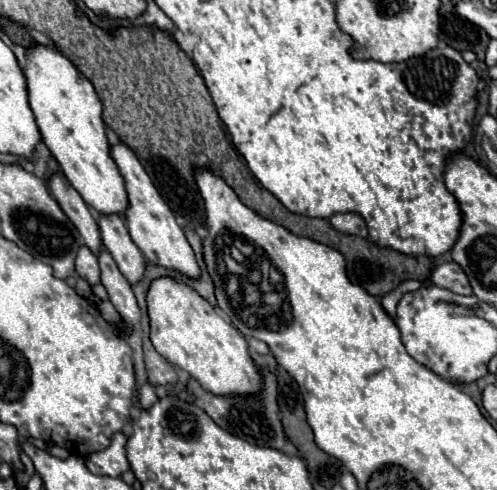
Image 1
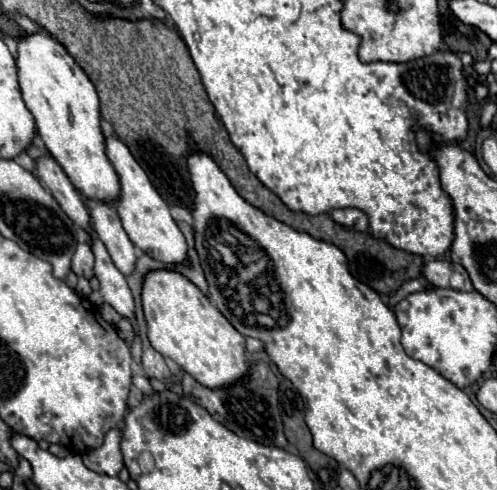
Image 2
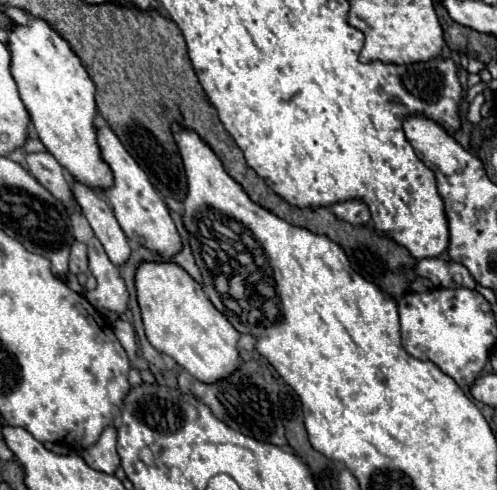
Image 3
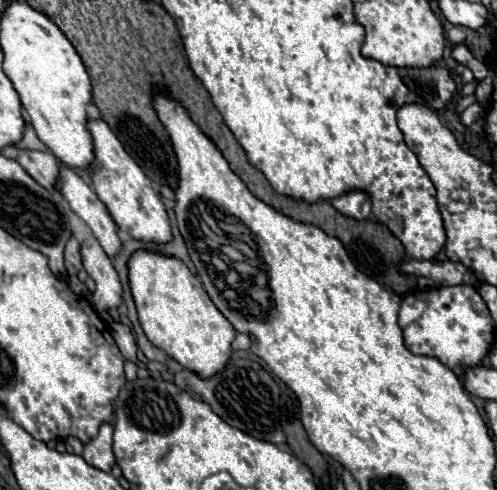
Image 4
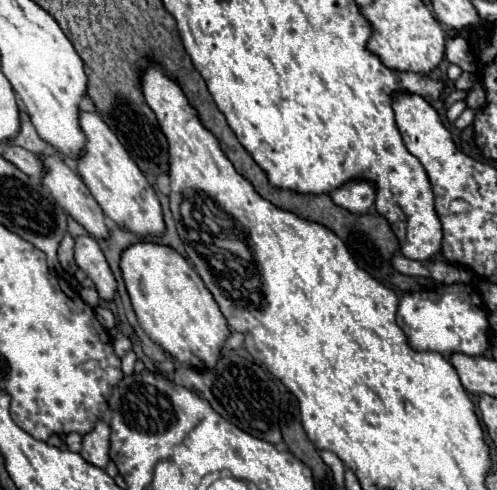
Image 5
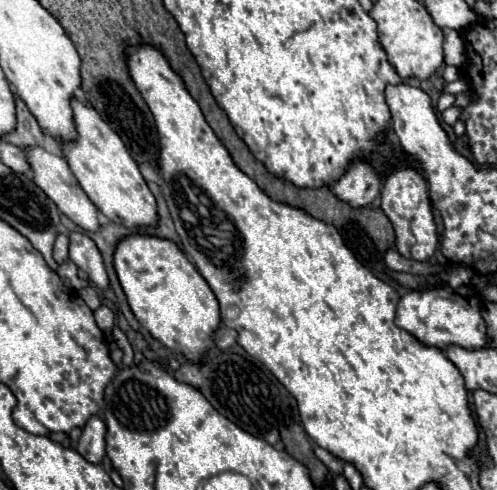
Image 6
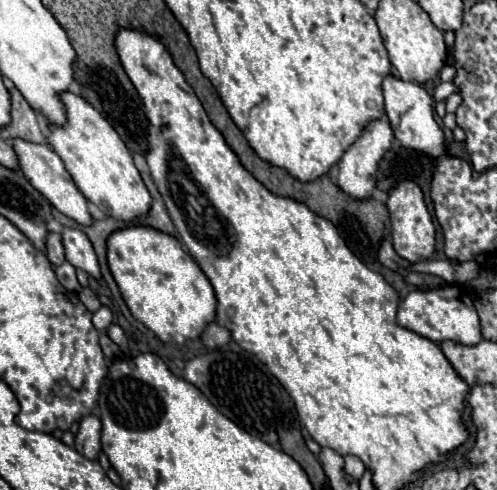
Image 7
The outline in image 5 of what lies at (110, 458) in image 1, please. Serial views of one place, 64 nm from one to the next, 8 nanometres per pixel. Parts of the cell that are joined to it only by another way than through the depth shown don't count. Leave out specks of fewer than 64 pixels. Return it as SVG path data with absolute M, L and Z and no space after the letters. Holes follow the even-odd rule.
M98 420L94 430L84 436L80 456L98 468L106 468L106 464L110 460L108 450L110 450L110 426L108 426L108 422Z

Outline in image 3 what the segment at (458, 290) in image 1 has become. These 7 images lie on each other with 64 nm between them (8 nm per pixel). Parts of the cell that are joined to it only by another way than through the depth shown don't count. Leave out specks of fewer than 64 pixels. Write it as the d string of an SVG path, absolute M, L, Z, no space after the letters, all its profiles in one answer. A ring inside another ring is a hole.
M424 258L416 264L416 274L424 276L424 278L430 278L436 286L444 286L444 288L454 288L456 284L452 282L452 276L462 274L462 278L464 278L462 286L468 288L468 290L476 288L476 282L472 280L470 272L462 264L456 264L452 260L446 262L442 258Z

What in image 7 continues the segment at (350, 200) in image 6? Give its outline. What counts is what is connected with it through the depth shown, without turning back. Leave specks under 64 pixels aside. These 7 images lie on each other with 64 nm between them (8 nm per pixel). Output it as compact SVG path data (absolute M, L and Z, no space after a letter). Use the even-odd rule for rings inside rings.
M386 118L382 120L374 120L364 132L362 136L346 150L346 154L342 156L340 164L338 164L338 176L336 176L336 184L338 188L348 194L354 200L366 200L372 196L374 188L376 188L376 170L378 170L378 160L384 156L384 152L390 148L392 142L392 128L388 124Z

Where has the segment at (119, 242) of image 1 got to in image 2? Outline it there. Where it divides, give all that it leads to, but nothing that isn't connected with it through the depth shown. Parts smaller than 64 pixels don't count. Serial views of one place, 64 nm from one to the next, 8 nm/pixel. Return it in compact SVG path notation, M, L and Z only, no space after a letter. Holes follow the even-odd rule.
M86 200L86 204L90 208L92 228L108 248L112 262L116 264L116 268L120 268L120 272L124 272L124 276L132 274L136 268L136 250L122 228L118 210L114 206L108 206L104 202L94 202L94 200Z

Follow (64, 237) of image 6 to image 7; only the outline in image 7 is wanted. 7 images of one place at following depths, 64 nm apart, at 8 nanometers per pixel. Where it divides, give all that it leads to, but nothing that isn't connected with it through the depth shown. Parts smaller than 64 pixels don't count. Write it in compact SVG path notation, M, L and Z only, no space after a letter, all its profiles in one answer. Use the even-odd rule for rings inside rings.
M48 234L48 260L58 266L62 264L66 258L64 258L64 244L62 244L62 236L60 234Z

